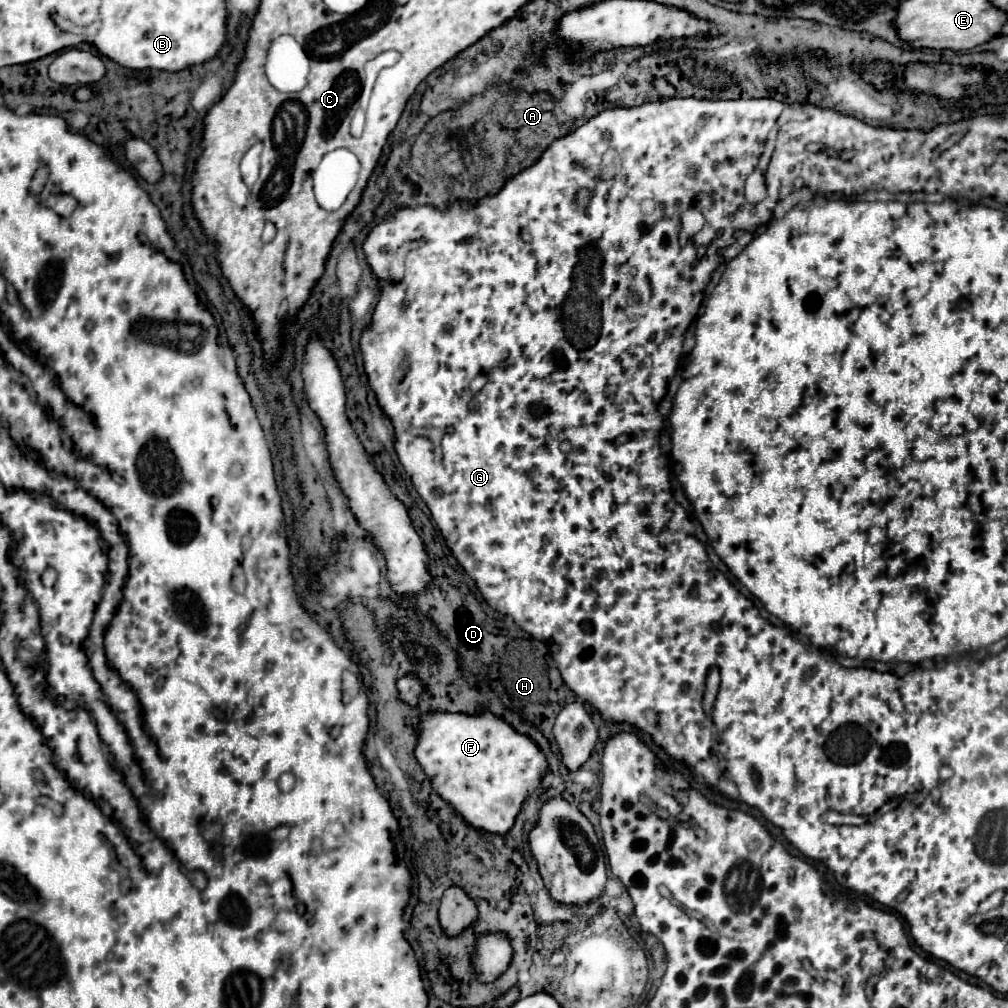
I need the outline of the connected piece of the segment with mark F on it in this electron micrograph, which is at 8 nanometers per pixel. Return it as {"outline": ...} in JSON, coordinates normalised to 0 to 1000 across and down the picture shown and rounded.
{"outline":[[[487,704],[475,708],[422,706],[410,718],[414,726],[412,752],[438,788],[467,821],[499,829],[511,817],[519,794],[525,792],[543,766],[543,752],[525,730],[513,726]]]}

